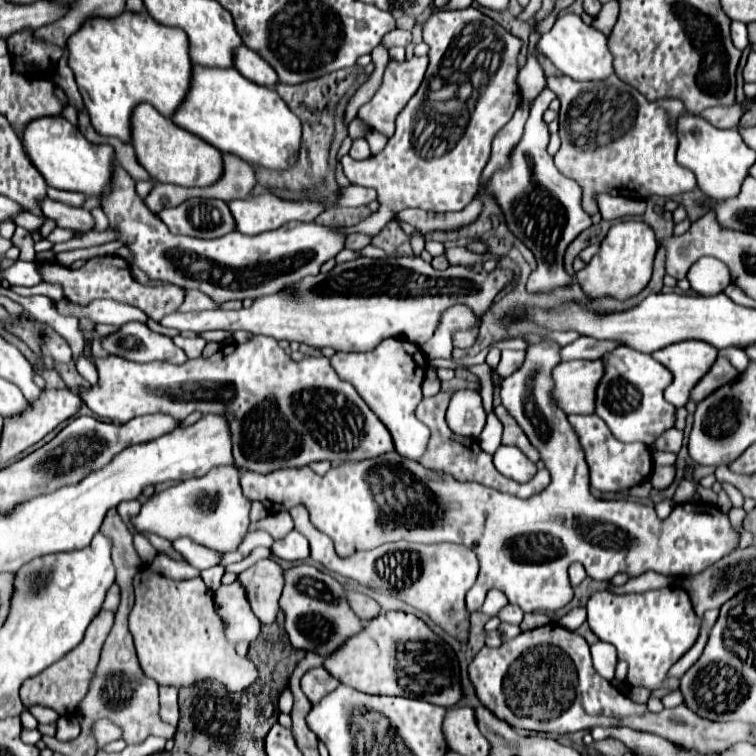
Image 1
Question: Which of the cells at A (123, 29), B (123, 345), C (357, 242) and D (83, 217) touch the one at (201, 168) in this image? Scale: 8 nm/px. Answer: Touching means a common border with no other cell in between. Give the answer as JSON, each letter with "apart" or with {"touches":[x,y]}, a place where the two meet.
{"A":{"touches":[153,108]},"B":"apart","C":"apart","D":"apart"}

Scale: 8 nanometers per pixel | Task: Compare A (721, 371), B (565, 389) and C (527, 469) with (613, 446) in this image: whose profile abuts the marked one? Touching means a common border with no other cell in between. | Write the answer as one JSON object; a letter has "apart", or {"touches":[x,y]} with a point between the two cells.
{"A":"apart","B":{"touches":[581,414]},"C":"apart"}

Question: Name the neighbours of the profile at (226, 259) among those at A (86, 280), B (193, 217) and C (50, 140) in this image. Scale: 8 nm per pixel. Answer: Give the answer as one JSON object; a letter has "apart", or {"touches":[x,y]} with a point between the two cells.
{"A":{"touches":[176,285]},"B":{"touches":[189,235]},"C":{"touches":[110,180]}}

